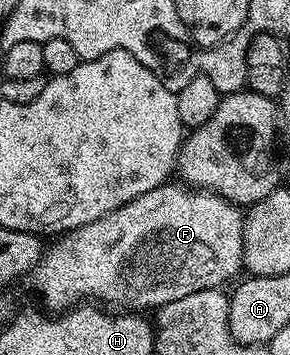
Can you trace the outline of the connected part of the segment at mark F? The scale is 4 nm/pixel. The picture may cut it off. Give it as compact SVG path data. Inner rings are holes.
M173 185L151 188L123 208L60 235L57 243L42 253L31 279L50 311L64 312L82 300L92 300L97 304L114 302L114 307L129 312L145 312L148 306L160 308L191 296L191 292L224 287L224 282L232 283L236 274L242 273L242 207L211 190Z

